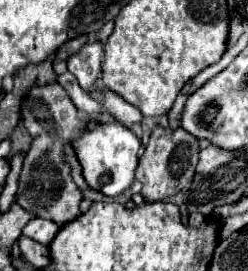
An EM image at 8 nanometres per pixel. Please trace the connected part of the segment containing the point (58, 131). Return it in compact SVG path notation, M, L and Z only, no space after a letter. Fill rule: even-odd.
M60 84L52 86L36 86L28 92L24 100L24 124L30 134L34 136L28 154L24 156L24 168L18 178L18 194L16 202L32 212L36 218L46 218L64 226L66 222L80 216L80 202L84 200L82 190L76 186L70 174L70 164L66 160L64 148L88 130L88 124L78 118L76 106L70 102L66 90Z

